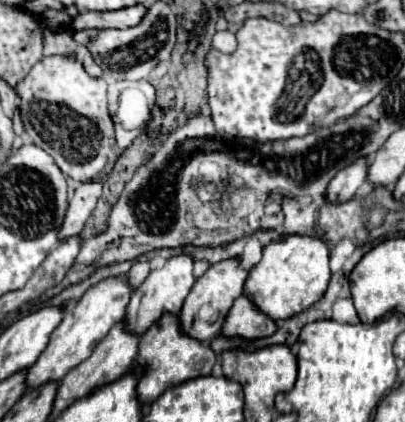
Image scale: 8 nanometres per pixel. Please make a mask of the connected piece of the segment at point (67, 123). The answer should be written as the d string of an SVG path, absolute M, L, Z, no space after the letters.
M55 55L43 57L17 85L17 93L21 97L19 109L27 135L55 159L65 175L75 181L89 181L105 169L115 145L105 79L93 79L79 61Z

